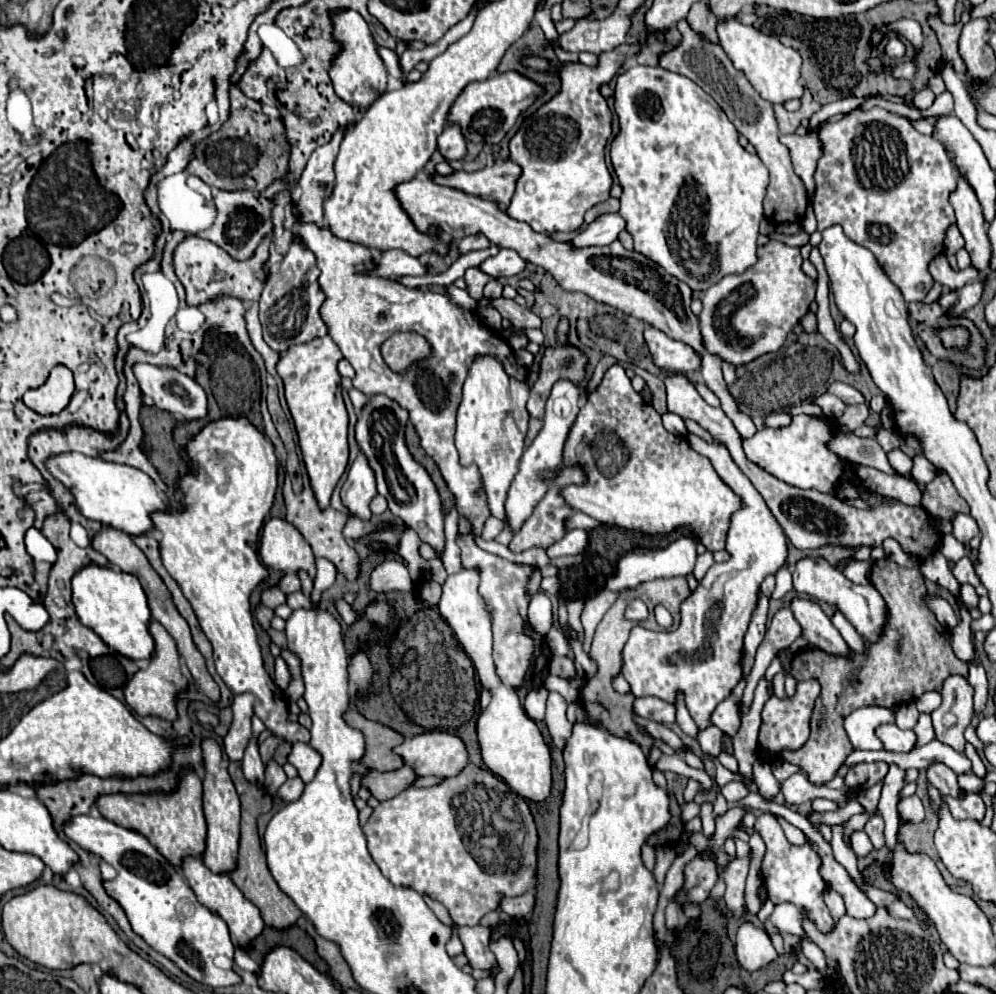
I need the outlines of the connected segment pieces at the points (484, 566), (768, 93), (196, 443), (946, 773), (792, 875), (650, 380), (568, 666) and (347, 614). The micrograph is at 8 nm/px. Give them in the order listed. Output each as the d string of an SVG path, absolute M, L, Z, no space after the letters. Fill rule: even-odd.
M458 536L458 546L462 550L462 566L464 568L472 568L478 566L480 568L480 596L486 602L486 608L492 612L492 632L494 632L494 664L496 664L496 672L500 676L500 680L506 686L520 686L524 680L524 674L530 666L530 656L534 652L534 640L530 636L524 634L524 630L528 628L528 616L526 616L526 608L530 598L526 596L524 584L528 580L530 568L524 564L514 564L508 562L496 554L484 552L474 544L472 536Z
M736 16L720 20L716 30L718 30L720 46L726 50L734 68L738 68L746 74L750 84L760 92L760 96L764 100L768 100L772 104L782 104L790 98L802 96L802 90L804 90L802 80L800 80L802 58L794 48L784 46L776 36L768 36L754 26L742 24Z
M222 416L208 422L196 436L192 436L184 450L192 460L192 466L188 466L186 474L180 474L176 480L176 492L182 494L178 506L168 506L166 510L156 510L150 514L154 530L162 534L162 538L158 540L162 564L178 582L184 596L190 600L200 628L214 648L216 672L226 682L226 686L234 694L254 694L254 714L266 724L268 730L272 730L272 734L282 736L288 742L310 742L310 732L306 728L302 728L298 722L288 722L284 692L264 670L250 614L250 592L268 574L262 560L258 560L258 536L264 518L272 508L278 486L276 448L270 438L262 430L258 430L246 416Z
M934 762L926 768L926 776L928 776L928 782L938 788L942 794L948 794L948 796L960 796L960 786L956 782L956 774L942 762Z
M766 812L766 814L758 816L754 830L760 832L760 836L762 836L764 844L766 844L766 854L764 854L764 860L762 860L762 878L768 884L768 898L774 904L792 902L792 904L808 910L810 918L814 920L814 924L818 926L820 932L832 932L836 922L834 922L830 910L826 908L826 904L822 900L826 882L822 880L822 876L818 872L818 864L820 864L818 854L810 848L810 844L792 846L786 840L786 836L782 832L782 826L776 820L774 814L768 814Z
M630 365L630 368L635 372L636 375L641 376L652 394L652 406L656 408L658 414L666 414L666 388L664 382L660 380L660 377L657 377L646 370Z
M554 656L550 662L550 674L556 676L574 676L574 662L568 656Z
M338 600L338 602L336 602L336 610L338 610L338 614L342 616L342 620L344 620L348 626L358 620L358 614L354 612L354 608L352 608L346 600Z

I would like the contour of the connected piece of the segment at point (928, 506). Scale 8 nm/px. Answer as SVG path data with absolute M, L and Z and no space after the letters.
M938 472L938 478L926 484L926 492L922 494L922 506L928 514L940 516L944 520L952 520L954 512L970 512L966 500L956 492L946 472Z

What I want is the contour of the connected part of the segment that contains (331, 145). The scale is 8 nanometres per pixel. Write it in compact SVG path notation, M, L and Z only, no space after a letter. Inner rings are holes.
M340 126L332 140L320 148L316 148L304 166L300 176L302 196L298 200L302 220L310 220L316 224L324 224L324 210L322 210L322 184L332 184L334 180L334 162L338 156L338 146L342 142L346 128Z

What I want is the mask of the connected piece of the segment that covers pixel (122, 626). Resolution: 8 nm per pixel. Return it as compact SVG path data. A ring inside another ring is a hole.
M88 564L72 578L72 604L78 620L92 628L114 652L132 660L148 660L154 652L154 640L148 632L150 608L136 576L112 566Z

